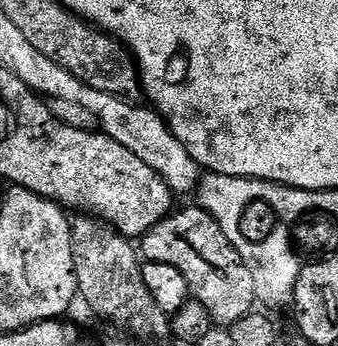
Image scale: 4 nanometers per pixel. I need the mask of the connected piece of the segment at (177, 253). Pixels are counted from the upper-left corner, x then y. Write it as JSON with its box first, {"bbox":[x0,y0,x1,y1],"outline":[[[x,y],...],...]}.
{"bbox":[139,207,258,327],"outline":[[[200,207],[181,209],[169,214],[139,241],[139,252],[145,261],[171,263],[187,279],[192,300],[203,303],[211,311],[211,319],[218,326],[232,327],[239,319],[254,312],[258,304],[255,280],[244,266],[239,252],[224,235],[219,223]]]}

